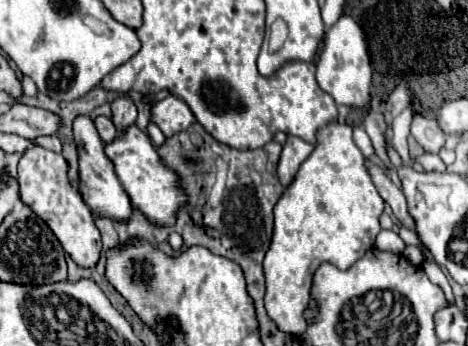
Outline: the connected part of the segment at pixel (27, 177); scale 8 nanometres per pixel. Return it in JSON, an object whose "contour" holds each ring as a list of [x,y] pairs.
{"contour":[[[32,144],[20,158],[16,180],[20,186],[22,202],[30,206],[36,212],[36,216],[50,226],[50,230],[60,240],[66,254],[70,254],[78,266],[86,266],[86,268],[94,266],[102,250],[100,232],[94,224],[92,212],[88,210],[88,206],[84,206],[84,198],[80,198],[80,192],[72,186],[68,178],[66,158],[58,152]]]}

